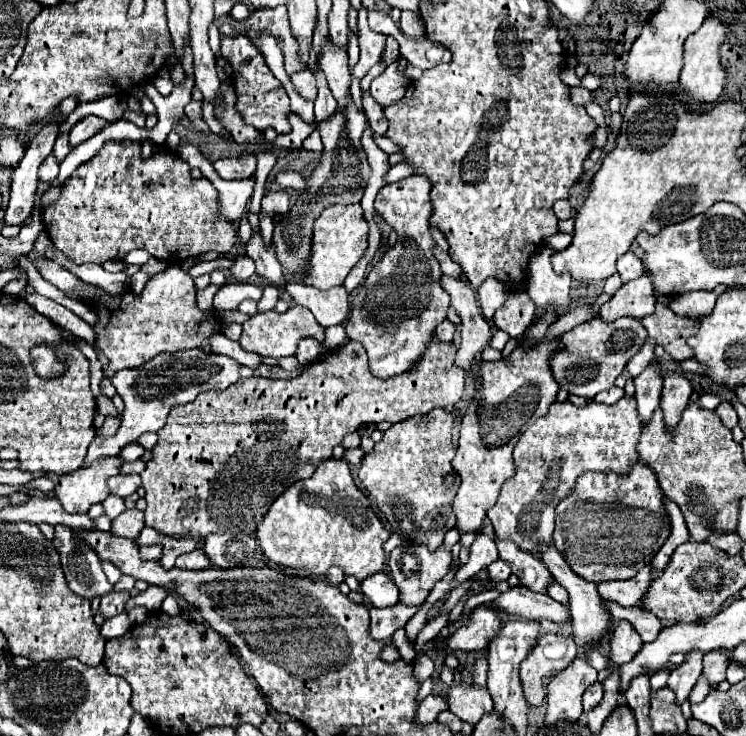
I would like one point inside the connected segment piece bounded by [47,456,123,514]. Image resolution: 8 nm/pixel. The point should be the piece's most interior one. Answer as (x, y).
(77, 492)

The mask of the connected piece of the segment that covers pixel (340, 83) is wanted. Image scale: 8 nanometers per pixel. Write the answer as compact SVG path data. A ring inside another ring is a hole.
M327 42L319 60L329 88L339 102L339 106L345 106L347 102L347 90L349 90L349 70L347 70L347 50L333 50L333 44Z

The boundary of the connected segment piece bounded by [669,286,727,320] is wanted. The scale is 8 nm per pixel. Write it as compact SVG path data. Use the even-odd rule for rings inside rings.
M717 286L711 292L687 292L687 294L673 298L669 302L669 308L679 316L701 320L701 318L705 318L707 314L713 312L717 296L723 294L725 290L727 290L727 286Z

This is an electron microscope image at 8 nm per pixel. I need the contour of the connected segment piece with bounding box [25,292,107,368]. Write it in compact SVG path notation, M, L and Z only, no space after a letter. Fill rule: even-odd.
M29 292L25 300L27 300L35 310L39 310L41 314L45 314L45 316L47 316L49 320L53 320L55 324L63 326L65 330L69 330L69 332L75 334L77 338L85 338L85 342L97 352L97 360L101 362L101 366L103 366L103 368L107 366L105 354L103 354L103 352L99 350L99 346L97 346L97 334L95 334L95 330L93 330L87 322L83 322L79 316L75 316L75 314L73 314L71 310L67 310L65 306L61 306L61 304L49 300L49 298L45 298L45 296L37 294L37 292Z

